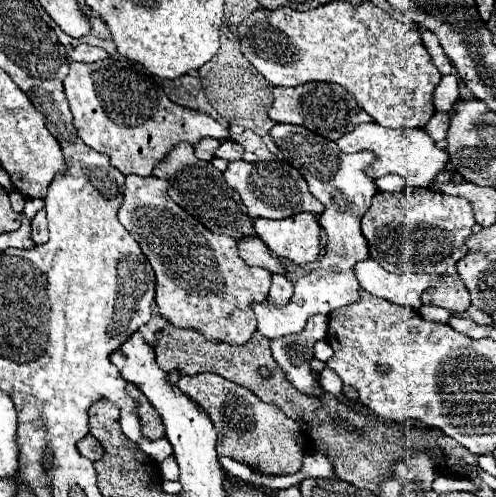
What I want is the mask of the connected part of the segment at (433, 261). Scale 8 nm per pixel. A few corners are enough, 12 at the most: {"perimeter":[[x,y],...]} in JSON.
{"perimeter":[[378,191],[362,217],[390,273],[446,273],[468,253],[468,199]]}

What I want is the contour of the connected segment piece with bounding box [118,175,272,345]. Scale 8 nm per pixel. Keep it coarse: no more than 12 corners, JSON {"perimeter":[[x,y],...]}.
{"perimeter":[[128,175],[120,223],[172,325],[242,345],[270,273]]}

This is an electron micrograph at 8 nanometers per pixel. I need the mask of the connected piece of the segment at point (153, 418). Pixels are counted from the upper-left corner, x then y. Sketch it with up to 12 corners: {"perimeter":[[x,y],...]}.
{"perimeter":[[126,385],[136,401],[142,437],[150,441],[164,437],[162,417],[150,401]]}

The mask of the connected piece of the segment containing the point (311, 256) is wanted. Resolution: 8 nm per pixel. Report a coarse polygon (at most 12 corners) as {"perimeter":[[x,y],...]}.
{"perimeter":[[312,213],[254,219],[276,257],[318,259],[320,225]]}

